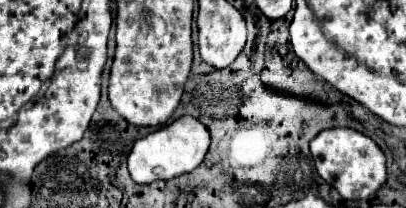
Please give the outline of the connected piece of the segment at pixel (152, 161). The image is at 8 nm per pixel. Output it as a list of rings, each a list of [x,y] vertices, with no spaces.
[[[182,115],[180,119],[156,129],[154,133],[150,133],[150,135],[146,135],[146,137],[142,137],[134,143],[134,147],[128,155],[130,177],[136,183],[146,185],[146,183],[152,183],[156,179],[168,181],[172,177],[190,173],[204,161],[204,155],[206,155],[208,147],[210,147],[208,129],[196,117]]]

